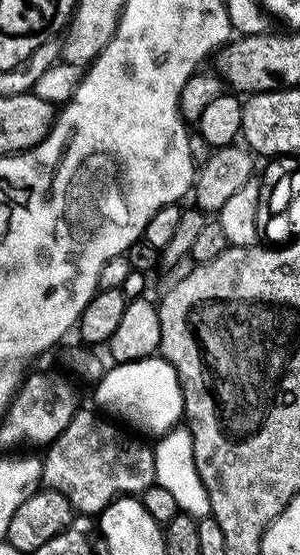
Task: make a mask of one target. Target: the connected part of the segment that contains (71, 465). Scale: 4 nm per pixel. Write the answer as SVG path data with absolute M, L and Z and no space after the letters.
M77 410L64 431L48 444L49 456L43 459L43 479L46 484L59 485L66 493L72 492L73 483L81 483L77 491L85 495L85 511L97 517L114 499L137 497L154 486L157 474L150 444L124 435L115 424L108 423L108 418L90 410Z

